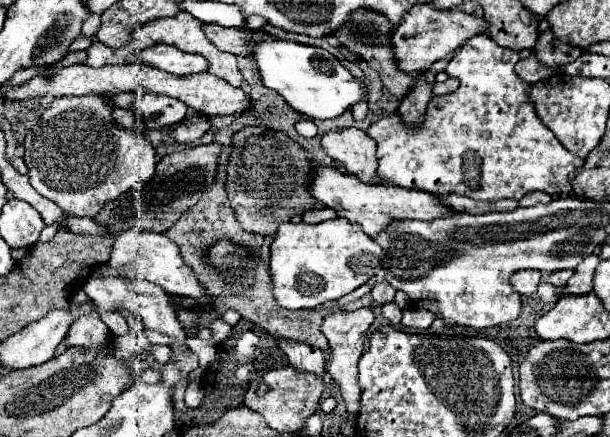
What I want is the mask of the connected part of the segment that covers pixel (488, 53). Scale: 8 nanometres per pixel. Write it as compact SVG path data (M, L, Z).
M479 33L455 51L449 65L447 59L451 57L435 61L427 69L425 81L433 83L437 71L447 67L445 73L459 79L459 87L449 95L429 101L425 121L419 129L409 131L403 127L400 115L395 112L373 123L367 131L379 147L377 173L391 185L421 189L433 195L457 193L477 201L503 197L519 201L531 191L545 191L549 195L571 193L569 173L581 169L583 159L563 149L537 117L529 101L529 85L514 71L519 53L499 47L485 33Z

